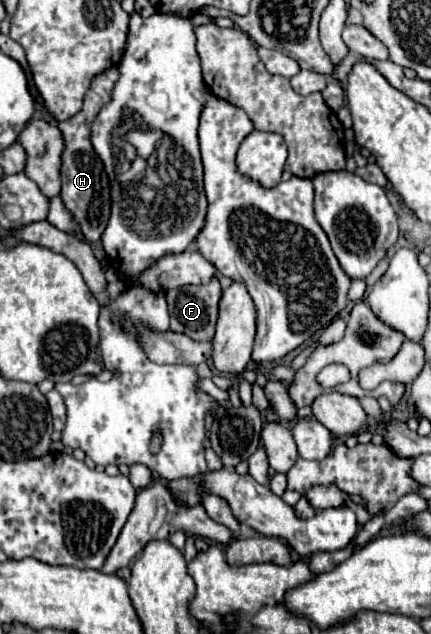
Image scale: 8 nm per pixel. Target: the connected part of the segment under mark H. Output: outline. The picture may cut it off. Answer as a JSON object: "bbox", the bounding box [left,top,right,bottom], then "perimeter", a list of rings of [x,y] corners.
{"bbox":[50,67,118,243],"perimeter":[[[110,67],[104,73],[96,75],[84,95],[82,109],[74,117],[70,117],[66,121],[50,119],[50,122],[62,131],[64,141],[66,141],[66,151],[62,155],[62,171],[60,171],[62,173],[62,193],[60,195],[64,199],[66,207],[72,211],[74,219],[80,223],[80,231],[82,231],[84,239],[88,239],[90,243],[98,241],[102,237],[102,231],[106,229],[106,223],[110,219],[110,205],[112,205],[110,181],[108,181],[104,163],[100,161],[100,157],[96,155],[96,151],[90,143],[90,121],[96,119],[100,107],[106,103],[106,99],[110,99],[110,91],[112,91],[112,85],[116,83],[116,79],[118,79],[116,67]]]}

